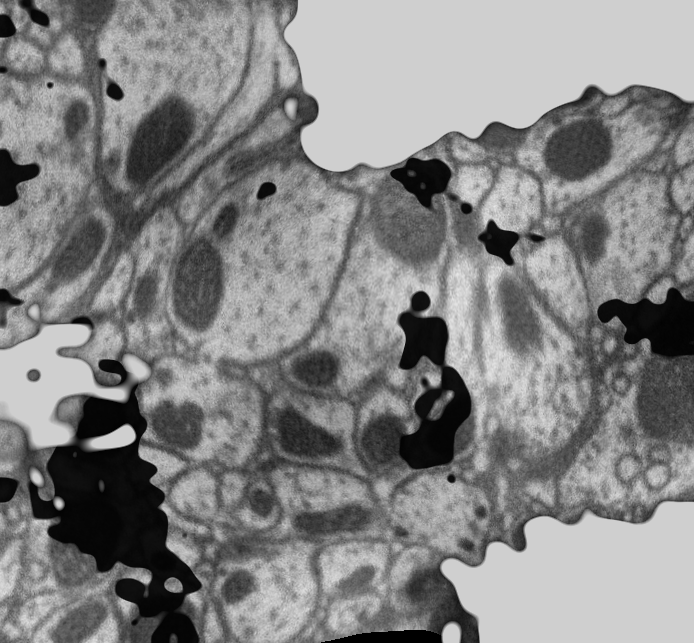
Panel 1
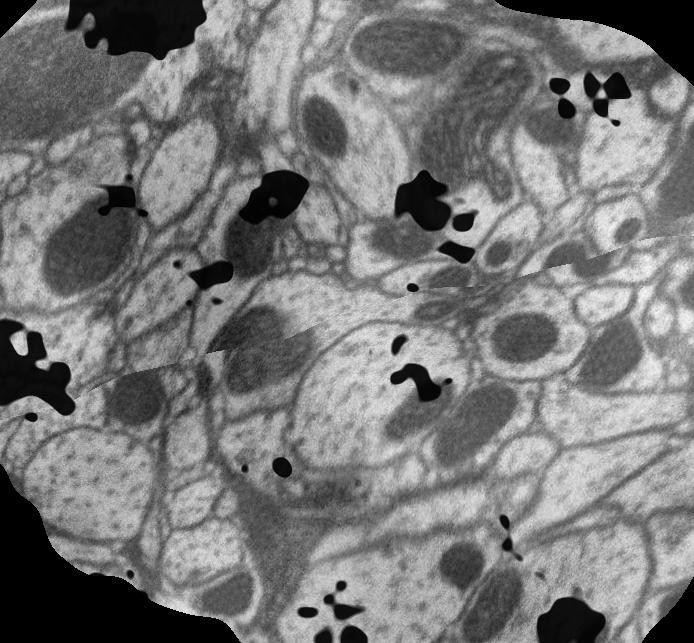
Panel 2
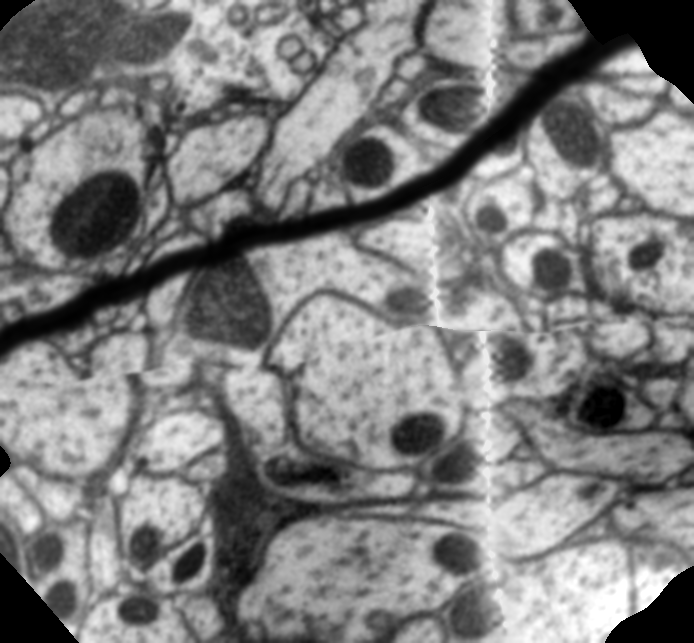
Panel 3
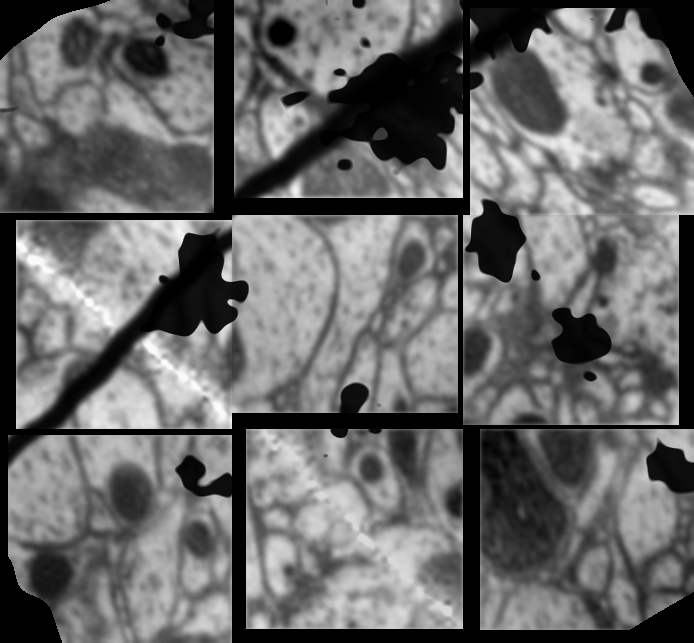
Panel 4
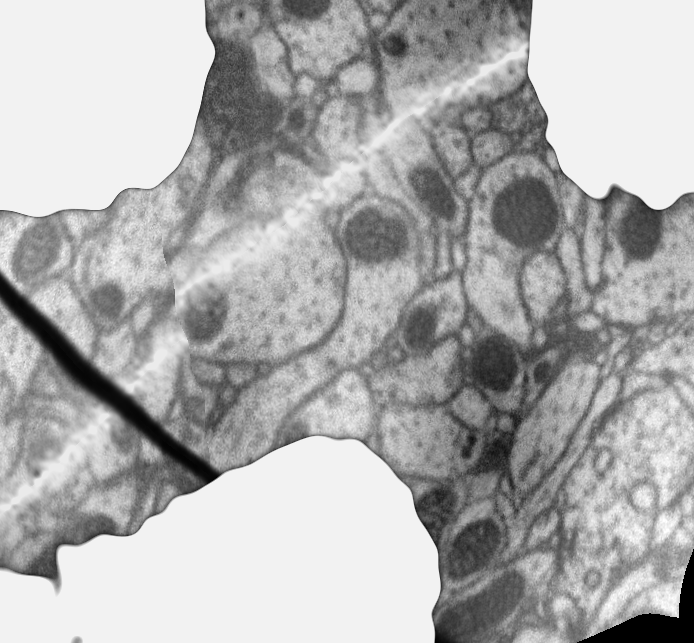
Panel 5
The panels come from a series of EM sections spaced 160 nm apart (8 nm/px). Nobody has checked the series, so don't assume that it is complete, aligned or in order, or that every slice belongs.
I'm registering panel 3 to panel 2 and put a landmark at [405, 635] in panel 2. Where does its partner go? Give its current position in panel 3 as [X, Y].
[365, 618]

